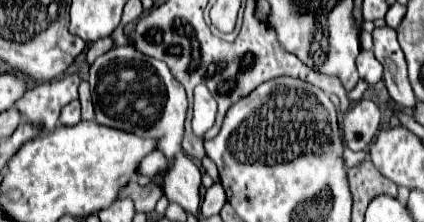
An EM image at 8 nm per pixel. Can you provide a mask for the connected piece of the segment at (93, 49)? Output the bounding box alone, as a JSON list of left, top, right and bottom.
[87,37,113,63]

